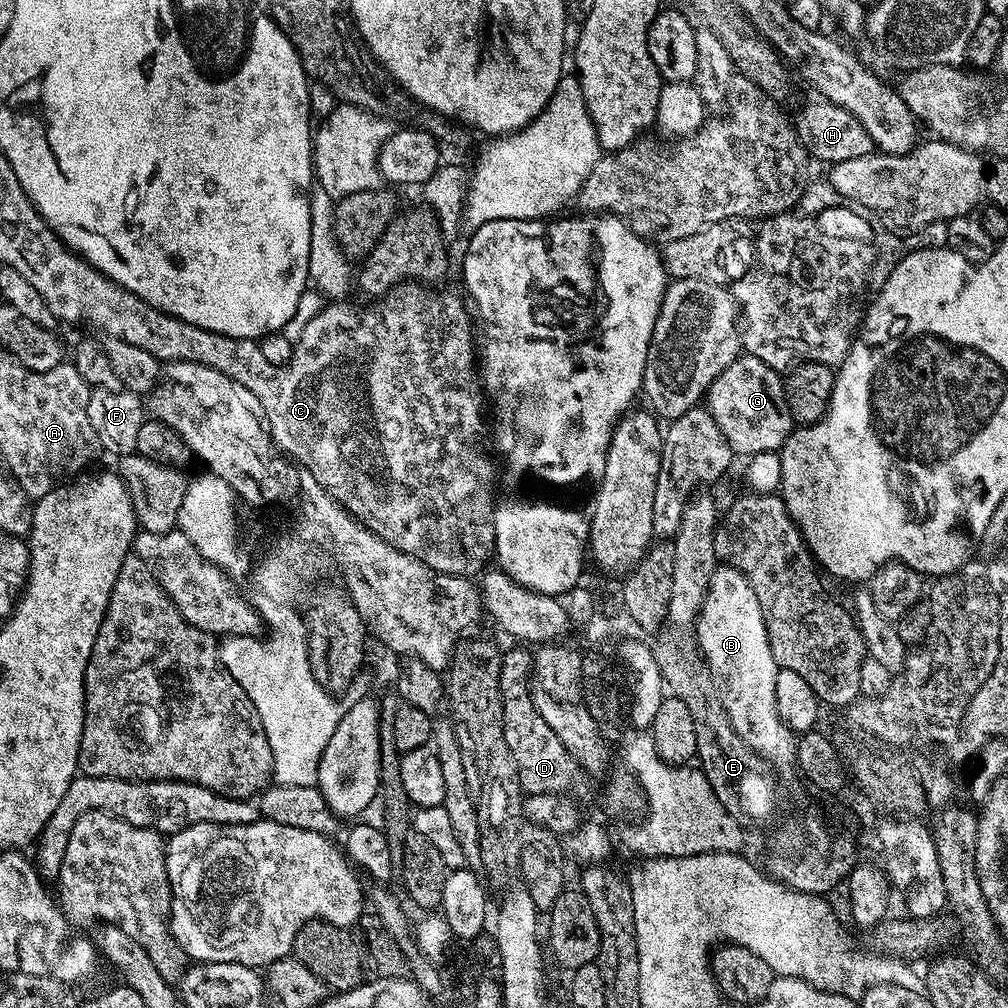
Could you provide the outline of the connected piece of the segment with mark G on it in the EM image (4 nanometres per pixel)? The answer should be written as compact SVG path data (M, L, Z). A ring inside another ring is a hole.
M747 354L737 356L718 378L714 378L706 393L706 407L718 422L722 434L726 434L737 457L751 458L763 452L779 452L794 431L781 373Z

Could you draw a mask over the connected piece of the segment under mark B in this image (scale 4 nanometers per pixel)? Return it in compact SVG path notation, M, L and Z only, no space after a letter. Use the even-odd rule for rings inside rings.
M717 563L704 604L696 617L695 632L698 642L695 640L695 643L720 687L722 706L726 706L730 726L734 726L738 738L769 764L791 765L796 759L798 740L778 714L776 676L782 669L774 662L774 654L770 654L758 594L754 594L754 586L750 586L748 579L731 564Z

